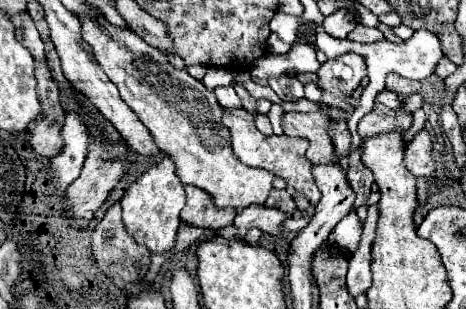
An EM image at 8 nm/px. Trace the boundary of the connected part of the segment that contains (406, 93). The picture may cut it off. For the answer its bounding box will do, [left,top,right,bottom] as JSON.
[387,74,421,102]

